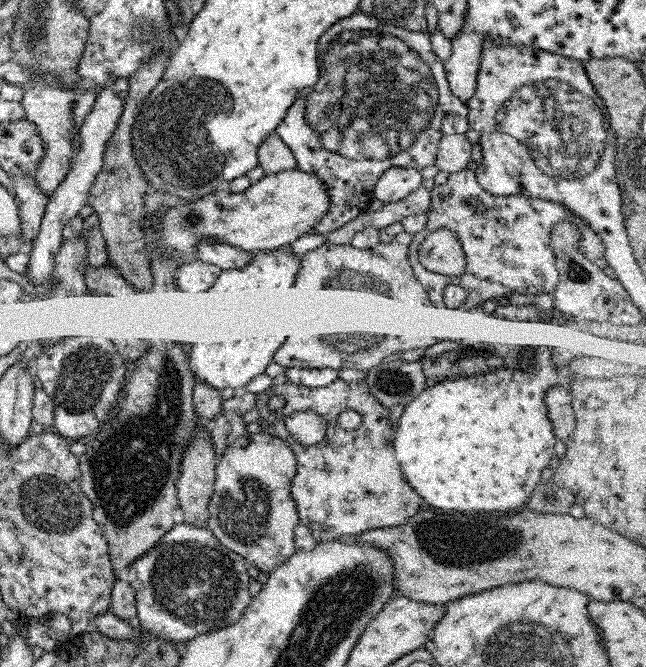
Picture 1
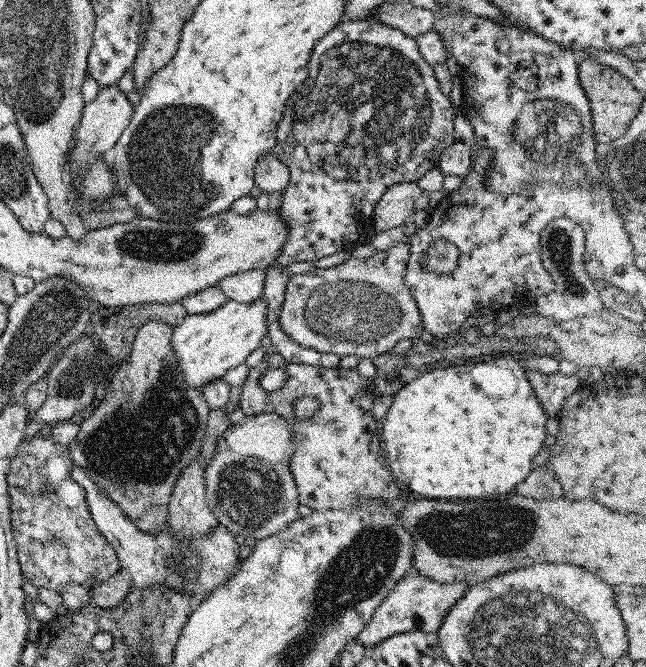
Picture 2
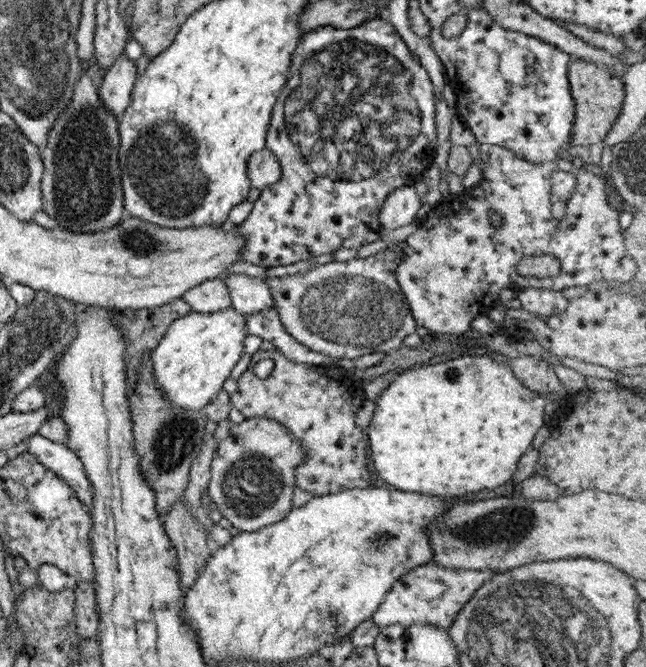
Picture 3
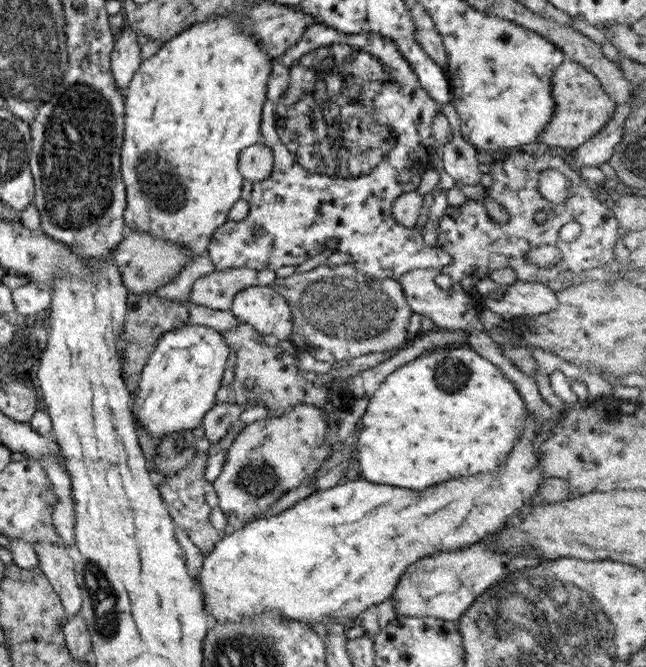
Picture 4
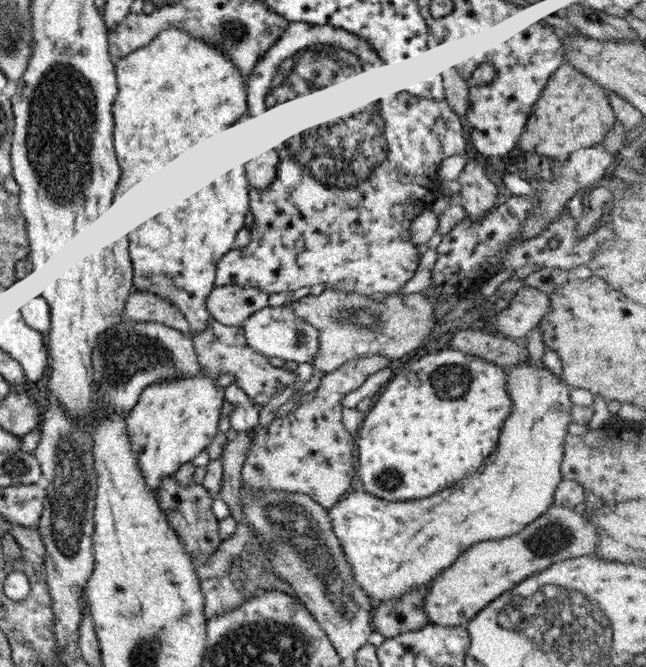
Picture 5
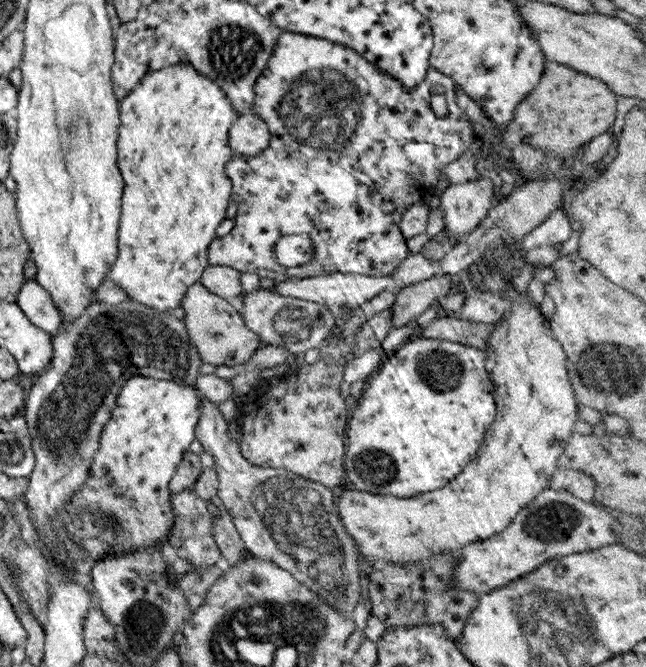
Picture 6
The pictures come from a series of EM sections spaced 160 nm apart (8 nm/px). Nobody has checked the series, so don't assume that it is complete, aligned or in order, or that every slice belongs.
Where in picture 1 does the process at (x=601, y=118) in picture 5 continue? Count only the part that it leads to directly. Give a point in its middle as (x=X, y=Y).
(x=618, y=81)

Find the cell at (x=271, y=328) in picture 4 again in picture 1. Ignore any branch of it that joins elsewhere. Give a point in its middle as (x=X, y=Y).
(x=225, y=257)

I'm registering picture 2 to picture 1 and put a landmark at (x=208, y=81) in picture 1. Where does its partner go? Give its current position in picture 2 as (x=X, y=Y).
(x=207, y=98)

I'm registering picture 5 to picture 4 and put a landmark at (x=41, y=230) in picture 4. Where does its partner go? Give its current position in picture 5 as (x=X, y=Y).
(x=36, y=221)

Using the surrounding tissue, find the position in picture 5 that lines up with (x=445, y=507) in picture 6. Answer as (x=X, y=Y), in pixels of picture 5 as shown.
(x=450, y=515)

